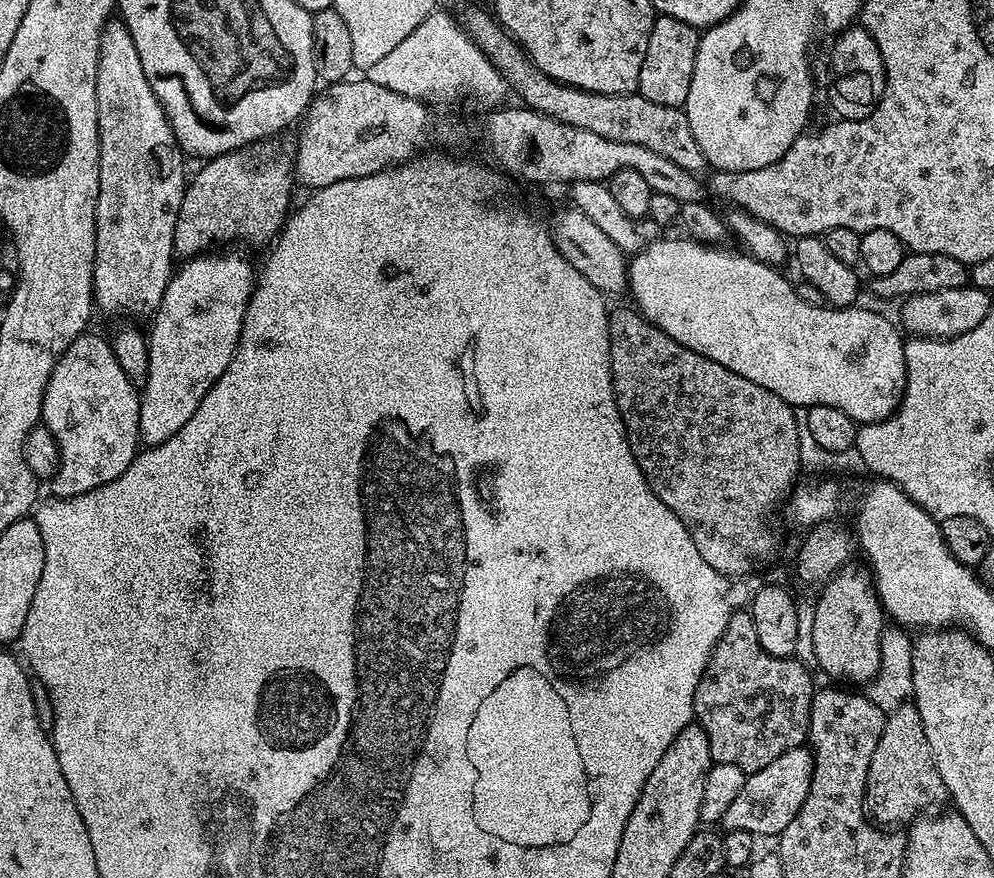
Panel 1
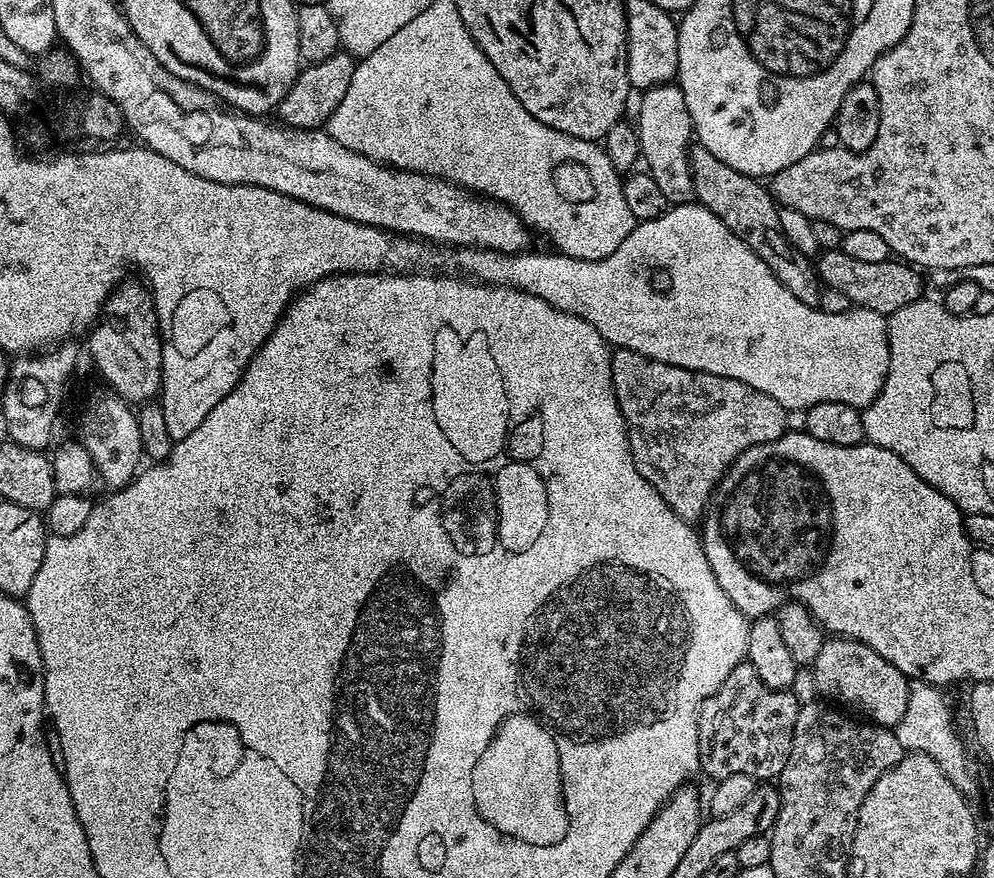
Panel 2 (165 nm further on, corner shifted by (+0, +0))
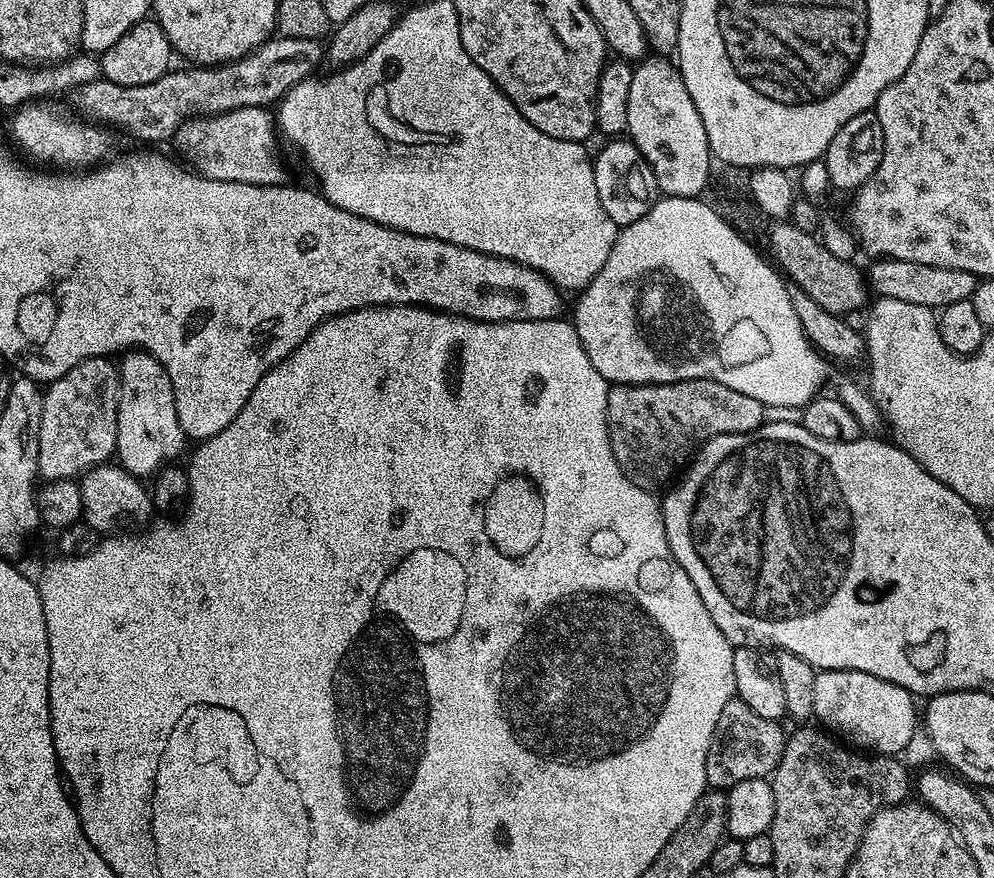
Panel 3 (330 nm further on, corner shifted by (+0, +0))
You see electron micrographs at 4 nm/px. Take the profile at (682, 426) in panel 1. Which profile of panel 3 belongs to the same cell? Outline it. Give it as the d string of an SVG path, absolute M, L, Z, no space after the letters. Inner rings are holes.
M679 380L669 384L614 384L608 389L608 441L612 443L614 458L620 469L639 488L656 490L659 484L667 485L707 440L722 434L746 434L760 427L765 423L764 408L758 398L750 398L739 390L730 390L730 386L722 386L722 382L713 380Z

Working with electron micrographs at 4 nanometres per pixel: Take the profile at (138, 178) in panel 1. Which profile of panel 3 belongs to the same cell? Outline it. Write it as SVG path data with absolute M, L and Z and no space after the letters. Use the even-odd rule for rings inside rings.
M128 350L119 357L120 397L118 398L118 438L115 459L137 478L151 477L171 465L184 452L186 437L178 422L174 386L166 370L150 353Z

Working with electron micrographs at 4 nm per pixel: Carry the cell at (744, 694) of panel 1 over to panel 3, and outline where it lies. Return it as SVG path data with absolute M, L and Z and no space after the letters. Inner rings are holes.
M739 698L722 706L710 750L706 754L706 782L712 790L727 790L746 778L768 778L784 753L785 725L779 720L762 718Z

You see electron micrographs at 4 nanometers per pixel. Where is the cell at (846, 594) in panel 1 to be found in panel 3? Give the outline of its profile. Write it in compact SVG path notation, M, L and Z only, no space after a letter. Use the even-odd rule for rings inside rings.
M820 670L814 678L815 719L820 719L819 723L825 729L843 738L849 745L872 754L896 756L903 753L906 742L910 742L910 738L914 738L918 730L918 708L916 712L915 703L917 704L917 701L912 693L902 686L886 682L886 678L874 678L874 674L866 674L862 670Z

